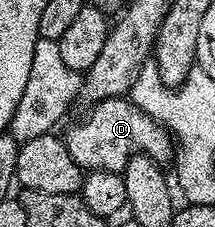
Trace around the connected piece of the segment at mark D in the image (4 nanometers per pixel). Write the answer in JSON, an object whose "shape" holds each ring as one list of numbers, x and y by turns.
{"shape":[[127,97,107,98,95,103,92,110,77,126,72,126,66,133,68,151,80,169,119,170,124,171,126,164,135,154,145,154,154,161,164,164,173,157,174,139,164,127,153,118,146,116,142,108,138,108]]}

